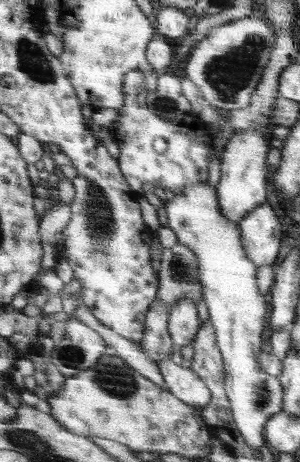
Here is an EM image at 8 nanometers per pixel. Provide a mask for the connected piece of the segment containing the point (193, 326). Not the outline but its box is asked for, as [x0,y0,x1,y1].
[169,298,201,349]

